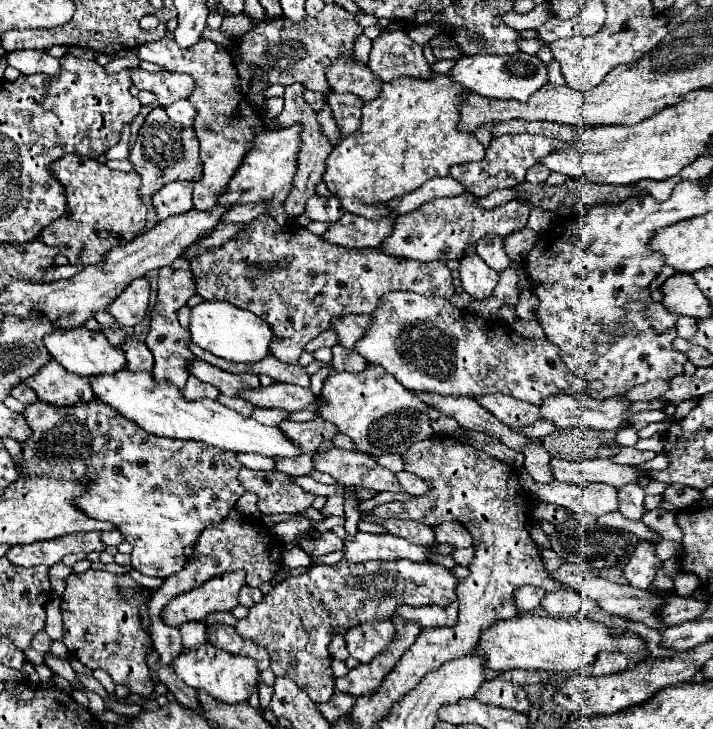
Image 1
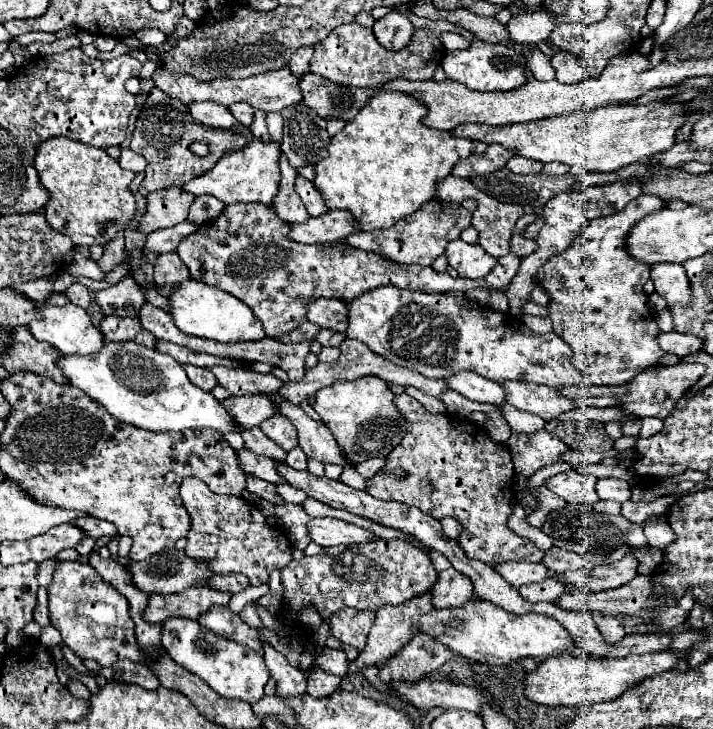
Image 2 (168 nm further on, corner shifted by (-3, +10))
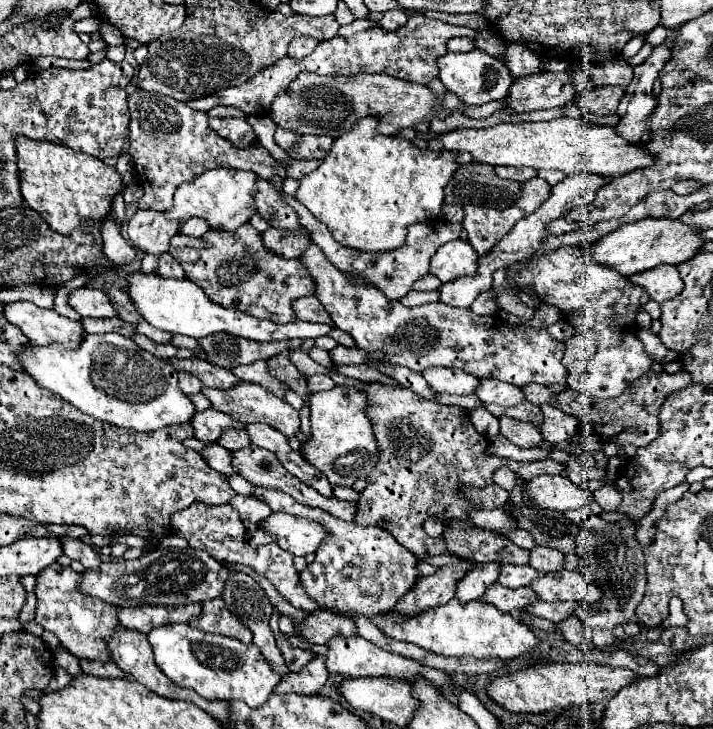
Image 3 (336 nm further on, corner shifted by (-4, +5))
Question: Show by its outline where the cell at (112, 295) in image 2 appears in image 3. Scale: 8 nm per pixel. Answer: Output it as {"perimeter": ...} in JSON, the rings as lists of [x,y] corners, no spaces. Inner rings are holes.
{"perimeter":[[[81,287],[69,295],[69,305],[81,315],[81,317],[115,317],[117,311],[113,309],[109,297],[105,291],[97,287]]]}

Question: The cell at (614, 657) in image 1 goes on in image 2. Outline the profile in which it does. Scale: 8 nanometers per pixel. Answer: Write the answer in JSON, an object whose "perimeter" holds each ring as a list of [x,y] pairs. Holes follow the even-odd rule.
{"perimeter":[[[594,614],[592,618],[594,618],[594,622],[596,622],[596,626],[598,626],[598,630],[600,630],[600,634],[604,636],[606,642],[616,644],[616,642],[620,642],[620,640],[626,636],[624,626],[622,626],[622,622],[620,622],[616,616]]]}

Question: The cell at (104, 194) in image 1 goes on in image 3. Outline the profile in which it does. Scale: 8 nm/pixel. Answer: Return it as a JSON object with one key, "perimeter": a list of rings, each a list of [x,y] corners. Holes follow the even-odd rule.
{"perimeter":[[[17,137],[15,149],[21,197],[33,211],[43,215],[49,227],[57,233],[69,235],[81,223],[81,219],[87,217],[101,223],[111,209],[113,197],[123,189],[121,175],[113,167],[105,165],[97,157],[77,153],[65,145]]]}

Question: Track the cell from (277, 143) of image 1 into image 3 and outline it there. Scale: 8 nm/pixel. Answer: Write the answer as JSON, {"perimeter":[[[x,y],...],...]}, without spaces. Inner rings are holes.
{"perimeter":[[[209,169],[193,183],[185,183],[177,189],[173,197],[173,207],[163,211],[167,219],[185,223],[191,217],[201,217],[209,223],[209,229],[215,231],[235,231],[239,225],[247,223],[251,215],[257,213],[253,205],[253,195],[257,193],[255,187],[257,175],[251,171],[237,171],[237,169]]]}

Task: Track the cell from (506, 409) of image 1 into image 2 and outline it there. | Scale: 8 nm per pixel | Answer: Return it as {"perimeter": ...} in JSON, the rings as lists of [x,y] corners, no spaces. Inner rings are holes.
{"perimeter":[[[458,372],[450,378],[446,378],[446,382],[450,384],[452,390],[456,390],[462,396],[476,400],[476,402],[488,402],[488,404],[494,404],[494,406],[508,402],[504,398],[504,390],[502,390],[500,384],[496,384],[488,378],[476,376],[472,372]]]}

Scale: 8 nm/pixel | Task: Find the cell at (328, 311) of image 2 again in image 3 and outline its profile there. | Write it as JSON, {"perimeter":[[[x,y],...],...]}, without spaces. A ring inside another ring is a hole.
{"perimeter":[[[315,295],[295,299],[295,301],[293,301],[293,311],[295,311],[297,319],[301,319],[301,321],[309,321],[309,323],[327,323],[327,325],[333,325],[333,323],[331,323],[329,313],[323,309],[323,305],[319,303],[319,299],[317,299]]]}

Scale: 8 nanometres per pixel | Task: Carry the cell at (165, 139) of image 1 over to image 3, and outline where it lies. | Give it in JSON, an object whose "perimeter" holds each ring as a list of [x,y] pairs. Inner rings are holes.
{"perimeter":[[[137,89],[133,95],[129,95],[127,103],[131,113],[129,155],[133,157],[135,179],[145,191],[145,195],[137,203],[139,209],[169,209],[177,187],[193,181],[197,175],[201,175],[201,171],[207,171],[211,167],[249,169],[265,179],[273,175],[287,177],[287,167],[281,161],[273,159],[263,145],[247,149],[233,147],[227,139],[219,137],[209,127],[207,113],[193,111],[187,103],[143,89]]]}

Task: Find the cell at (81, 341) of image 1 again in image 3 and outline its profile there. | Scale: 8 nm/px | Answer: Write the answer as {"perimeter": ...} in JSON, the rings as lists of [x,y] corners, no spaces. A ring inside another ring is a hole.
{"perimeter":[[[29,301],[7,303],[3,307],[3,315],[9,323],[15,323],[15,327],[19,327],[29,341],[37,345],[63,343],[75,349],[85,335],[81,321],[71,321],[61,317],[55,309],[41,309]]]}

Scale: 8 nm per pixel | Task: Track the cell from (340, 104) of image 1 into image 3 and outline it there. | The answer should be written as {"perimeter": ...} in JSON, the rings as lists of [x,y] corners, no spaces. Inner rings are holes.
{"perimeter":[[[305,135],[299,143],[295,143],[287,155],[291,159],[317,159],[323,161],[331,151],[333,139],[327,135]]]}

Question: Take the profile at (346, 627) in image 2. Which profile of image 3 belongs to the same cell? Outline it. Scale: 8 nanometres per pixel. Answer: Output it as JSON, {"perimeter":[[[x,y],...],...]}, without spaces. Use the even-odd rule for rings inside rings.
{"perimeter":[[[315,611],[307,615],[303,623],[295,625],[295,635],[313,645],[325,645],[331,637],[355,635],[355,625],[345,615],[337,615],[331,611]]]}

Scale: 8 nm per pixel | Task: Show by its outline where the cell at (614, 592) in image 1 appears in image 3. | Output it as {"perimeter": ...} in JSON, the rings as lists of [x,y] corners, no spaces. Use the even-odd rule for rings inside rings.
{"perimeter":[[[533,547],[531,551],[529,565],[535,567],[537,571],[549,573],[549,571],[561,571],[563,567],[563,553],[553,551],[551,547]]]}

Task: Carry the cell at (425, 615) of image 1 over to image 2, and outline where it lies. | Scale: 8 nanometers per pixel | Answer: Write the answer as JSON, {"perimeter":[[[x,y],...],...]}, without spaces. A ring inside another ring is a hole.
{"perimeter":[[[454,568],[440,572],[440,580],[432,586],[432,604],[434,608],[460,608],[466,600],[472,598],[474,588],[466,574],[460,574]]]}

